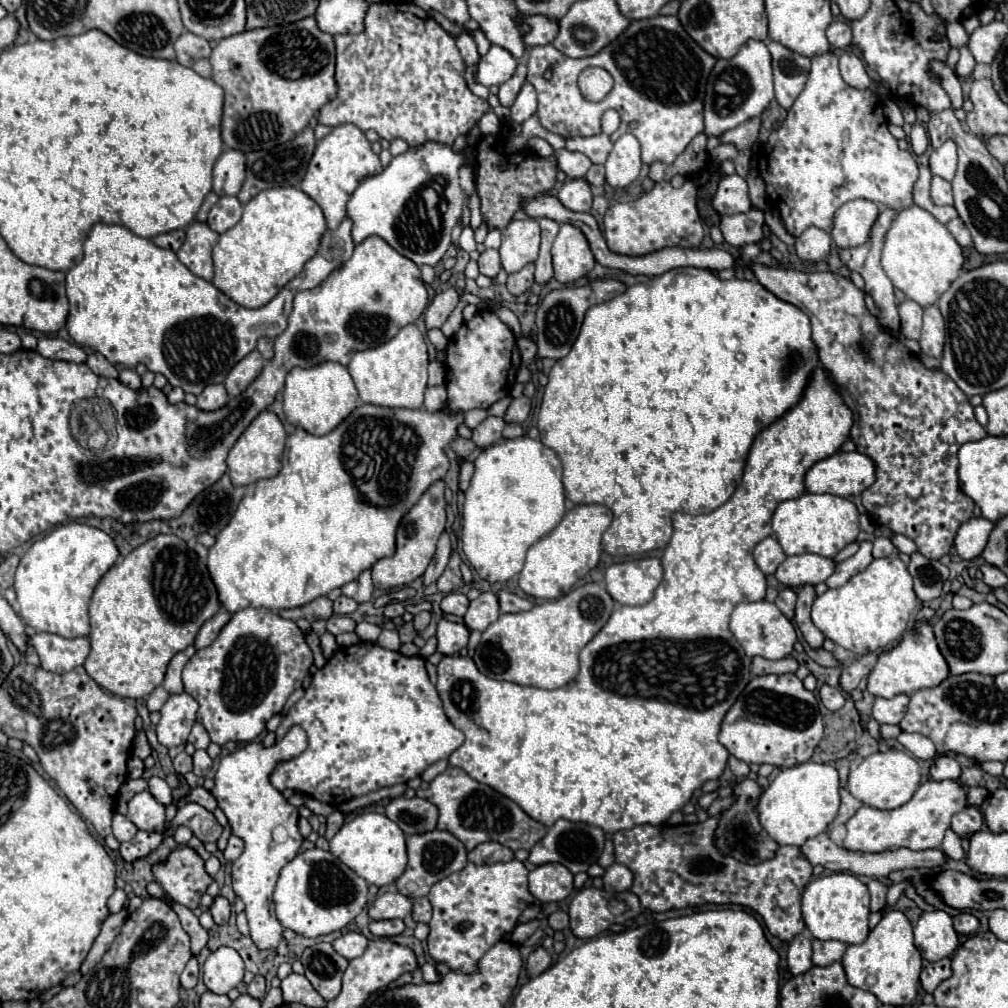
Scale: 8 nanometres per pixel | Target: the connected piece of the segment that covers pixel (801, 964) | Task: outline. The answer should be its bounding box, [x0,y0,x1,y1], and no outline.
[787,933,813,977]

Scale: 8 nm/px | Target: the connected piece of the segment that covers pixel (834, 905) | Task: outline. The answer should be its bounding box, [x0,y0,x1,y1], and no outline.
[803,873,869,945]

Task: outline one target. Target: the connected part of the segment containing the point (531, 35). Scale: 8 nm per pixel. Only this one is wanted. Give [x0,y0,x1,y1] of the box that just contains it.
[525,15,557,47]

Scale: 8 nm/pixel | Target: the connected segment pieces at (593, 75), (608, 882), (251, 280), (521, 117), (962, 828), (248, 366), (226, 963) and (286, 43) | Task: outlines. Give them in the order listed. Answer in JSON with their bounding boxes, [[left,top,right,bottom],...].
[[579,67,613,101],[603,863,633,891],[213,187,327,309],[511,83,537,123],[951,805,983,839],[225,351,263,397],[203,947,243,995],[209,17,337,153]]

